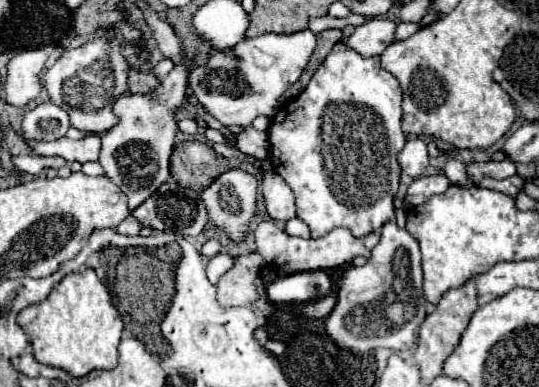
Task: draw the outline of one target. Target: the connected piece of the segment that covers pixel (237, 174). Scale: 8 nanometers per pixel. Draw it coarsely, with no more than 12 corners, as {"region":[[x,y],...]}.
{"region":[[228,169],[202,191],[214,225],[242,243],[256,177]]}

